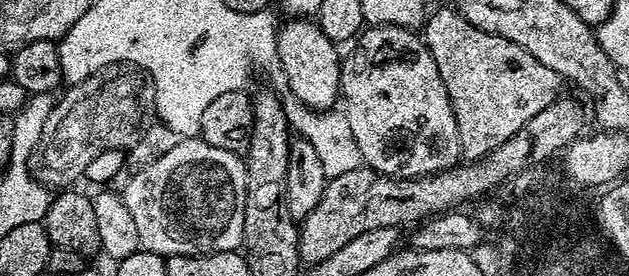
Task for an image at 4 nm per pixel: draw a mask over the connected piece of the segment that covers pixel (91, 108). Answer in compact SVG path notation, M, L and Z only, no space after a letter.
M129 62L111 64L87 76L87 80L72 83L68 89L54 101L52 112L43 118L45 127L41 130L41 155L35 158L35 177L48 188L72 187L76 183L73 181L84 175L87 164L91 164L95 156L108 150L125 152L136 146L143 133L142 126L146 121L144 118L151 114L157 97L149 75Z

